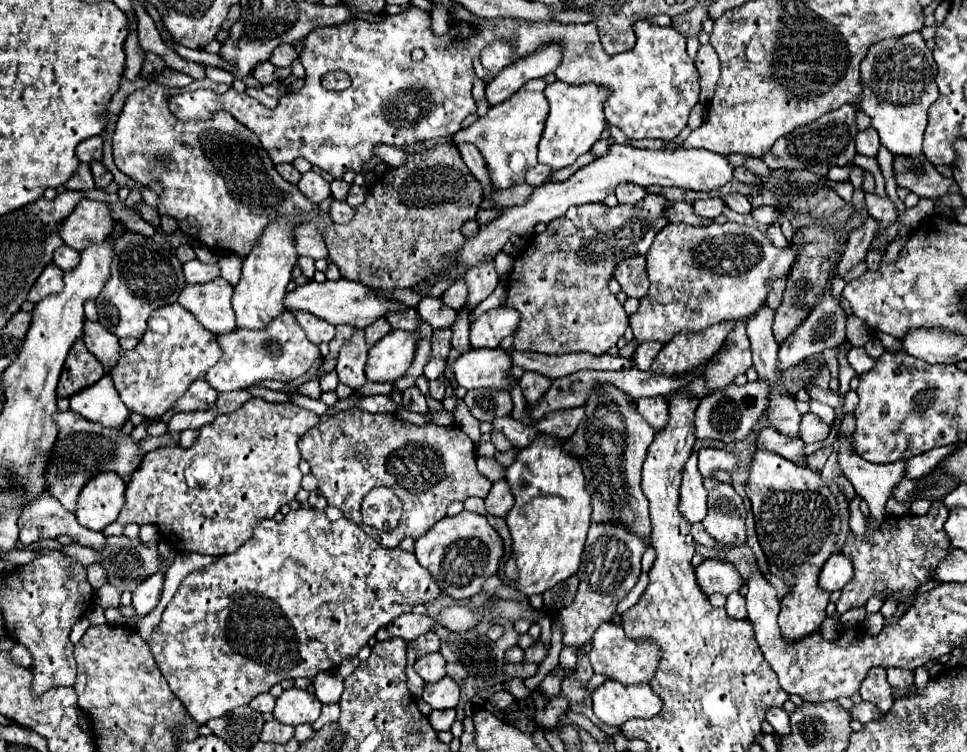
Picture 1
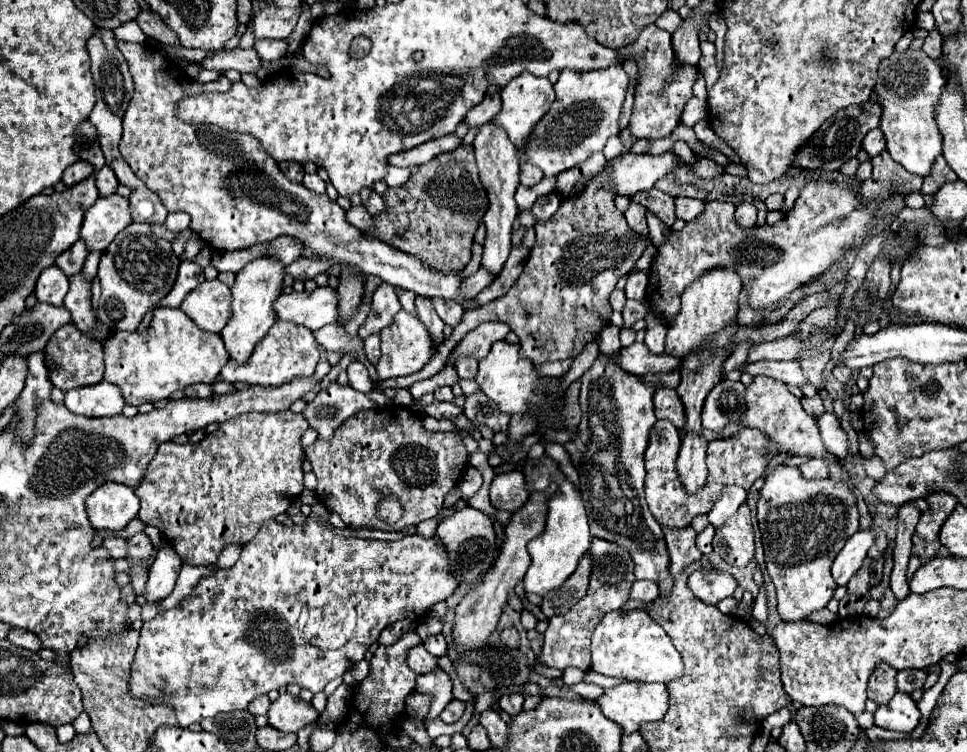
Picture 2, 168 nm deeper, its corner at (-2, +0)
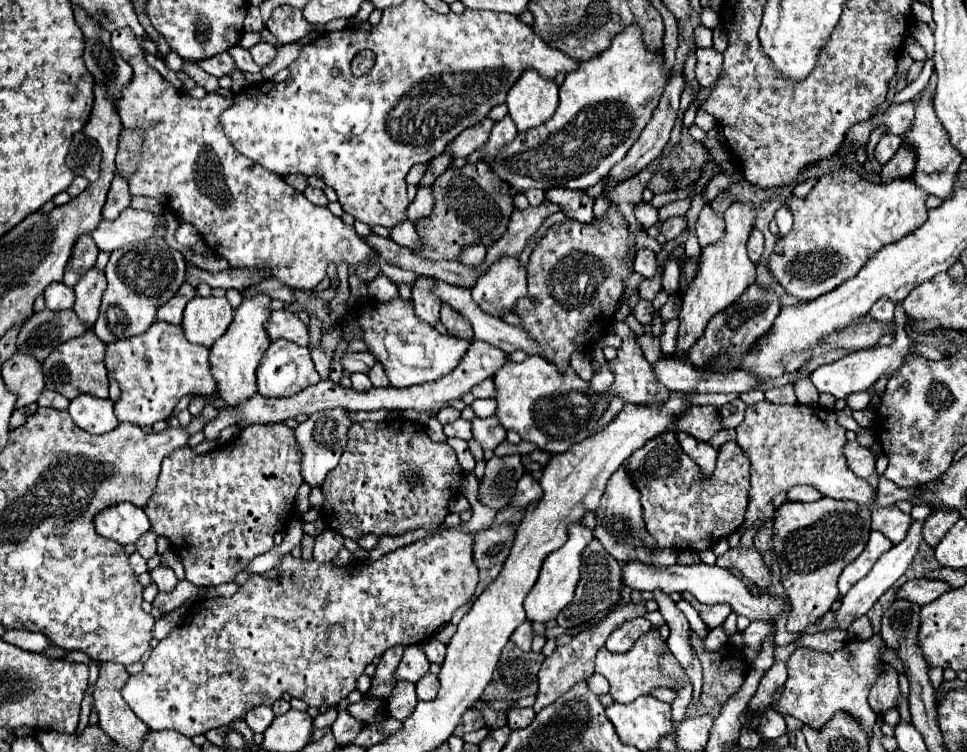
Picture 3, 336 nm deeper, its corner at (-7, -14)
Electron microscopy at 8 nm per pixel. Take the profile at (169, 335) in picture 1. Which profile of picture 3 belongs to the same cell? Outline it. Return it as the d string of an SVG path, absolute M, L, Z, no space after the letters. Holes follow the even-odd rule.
M155 320L153 326L139 336L107 344L103 362L109 378L117 380L121 390L115 416L119 422L131 422L141 428L167 420L177 402L187 394L211 396L215 392L215 382L209 372L209 348L187 342L179 326L161 320Z

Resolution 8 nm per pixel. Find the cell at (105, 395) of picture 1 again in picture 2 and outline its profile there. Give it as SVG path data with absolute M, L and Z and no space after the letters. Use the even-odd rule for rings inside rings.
M102 380L94 386L82 386L66 392L66 408L82 416L118 416L124 408L124 398L118 386Z

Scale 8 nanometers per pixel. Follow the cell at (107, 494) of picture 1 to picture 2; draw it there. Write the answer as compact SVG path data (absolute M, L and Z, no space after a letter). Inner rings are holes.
M104 482L86 498L88 520L94 528L122 530L138 514L140 500L130 486Z

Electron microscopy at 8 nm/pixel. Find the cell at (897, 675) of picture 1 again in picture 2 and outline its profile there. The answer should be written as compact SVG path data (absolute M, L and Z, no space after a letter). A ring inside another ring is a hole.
M896 692L896 696L888 704L878 706L878 710L874 712L876 726L896 732L912 732L918 726L918 720L920 710L906 692Z

